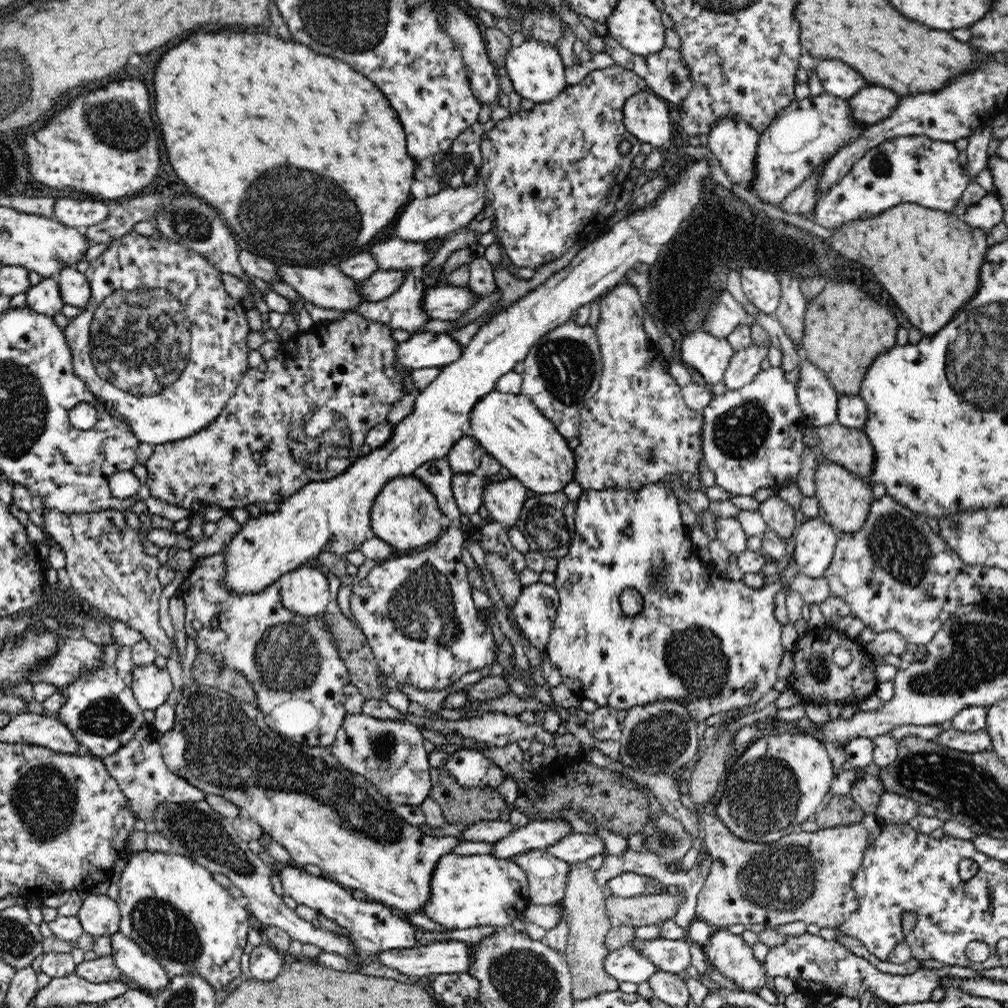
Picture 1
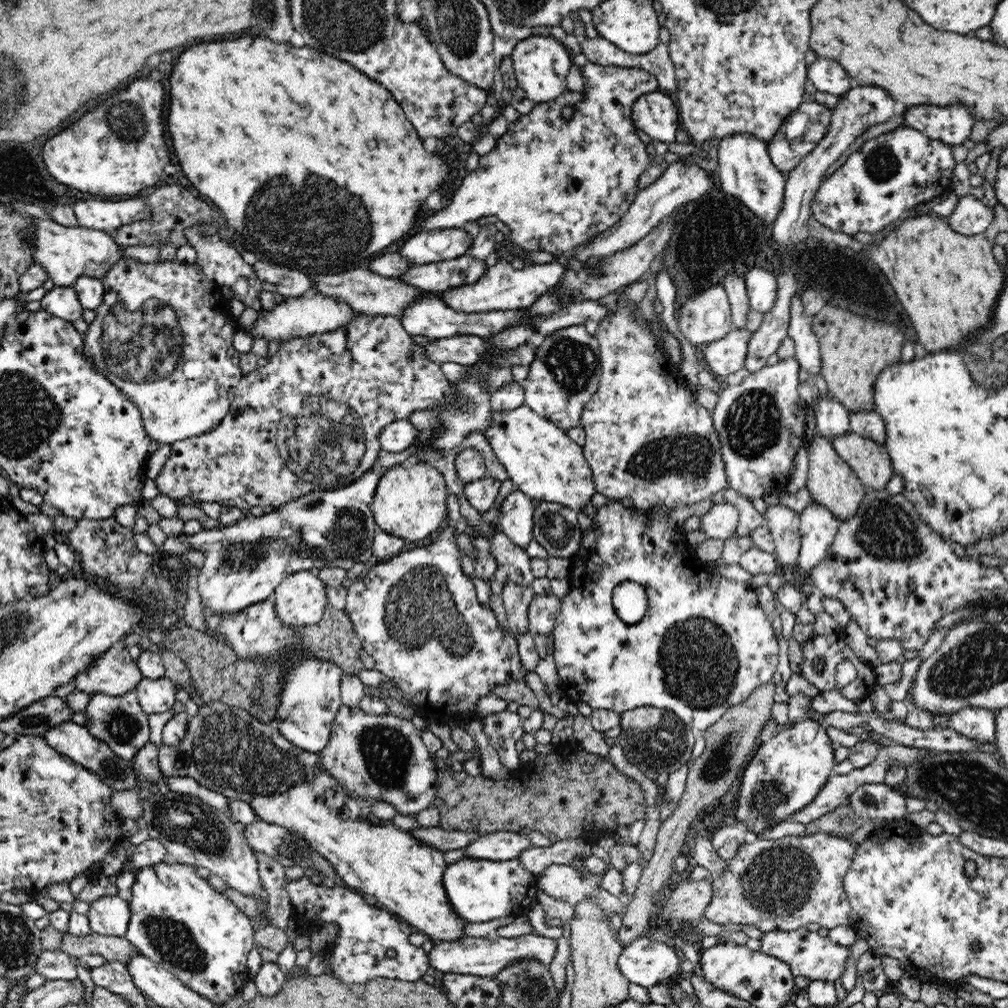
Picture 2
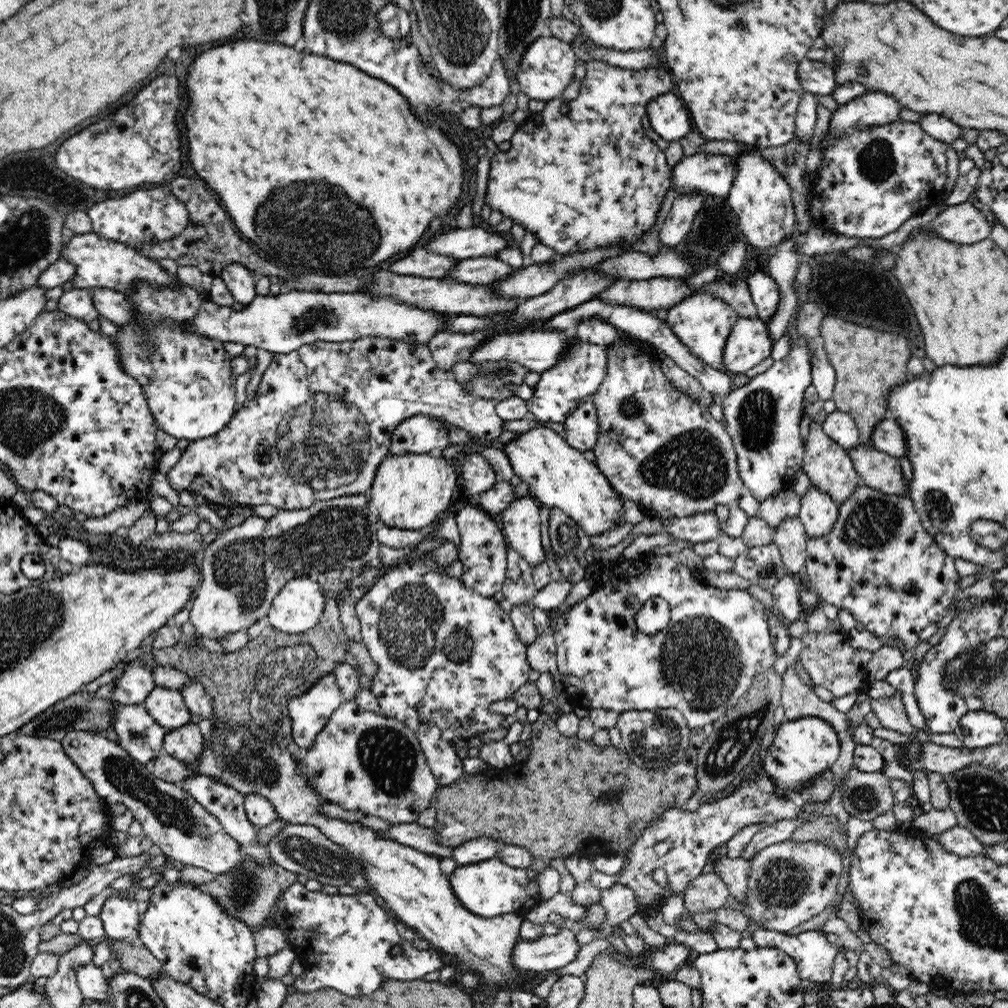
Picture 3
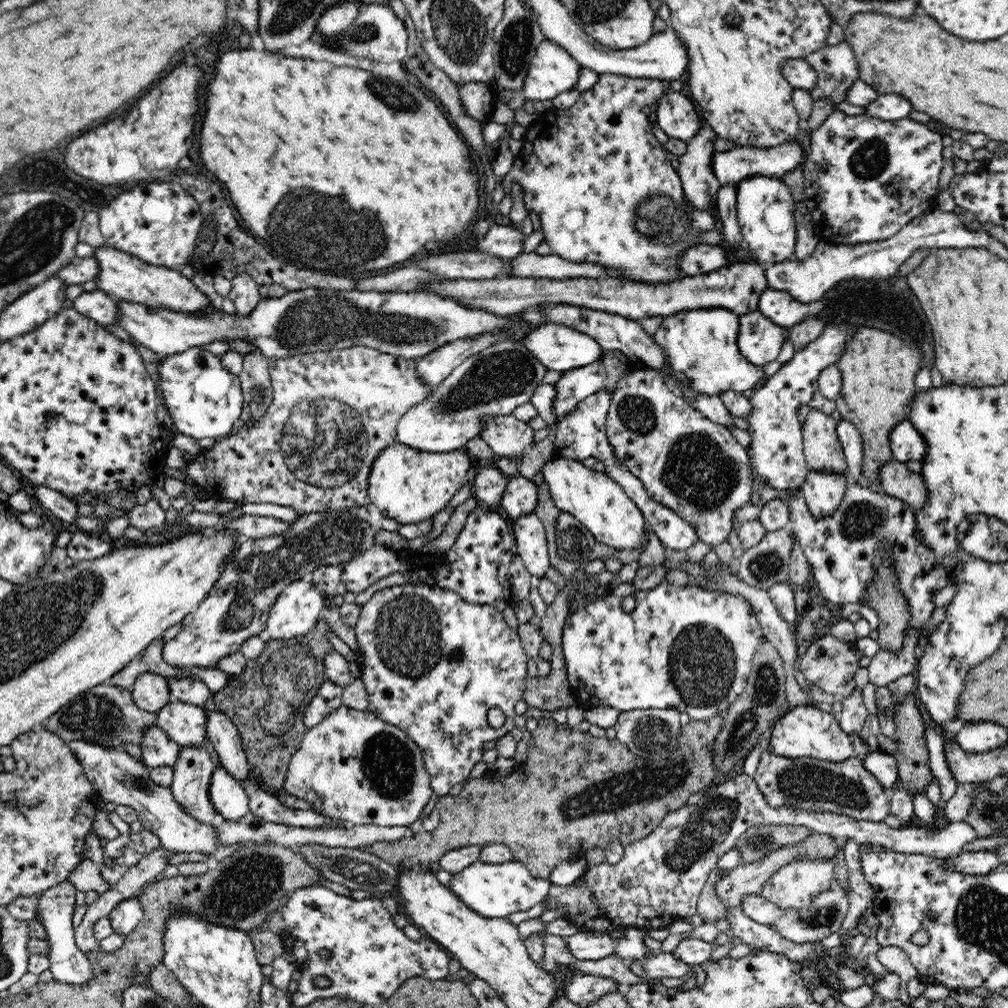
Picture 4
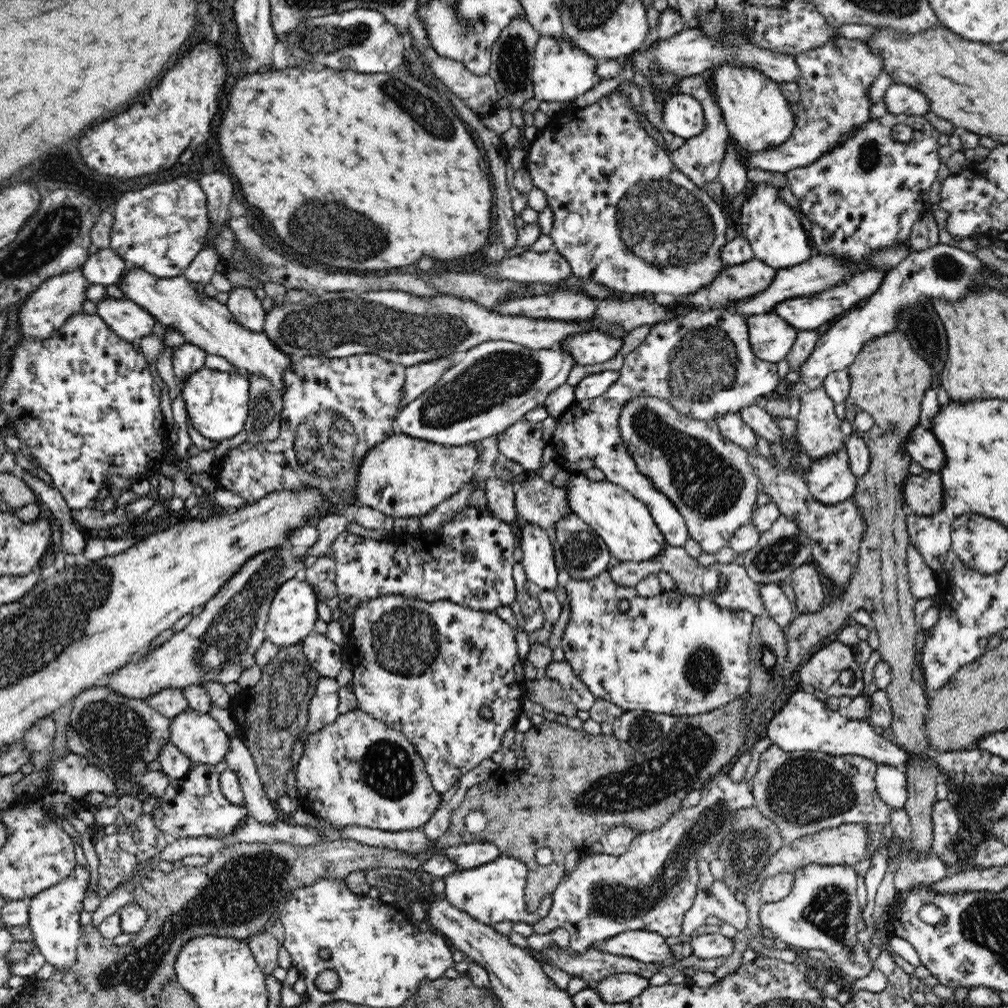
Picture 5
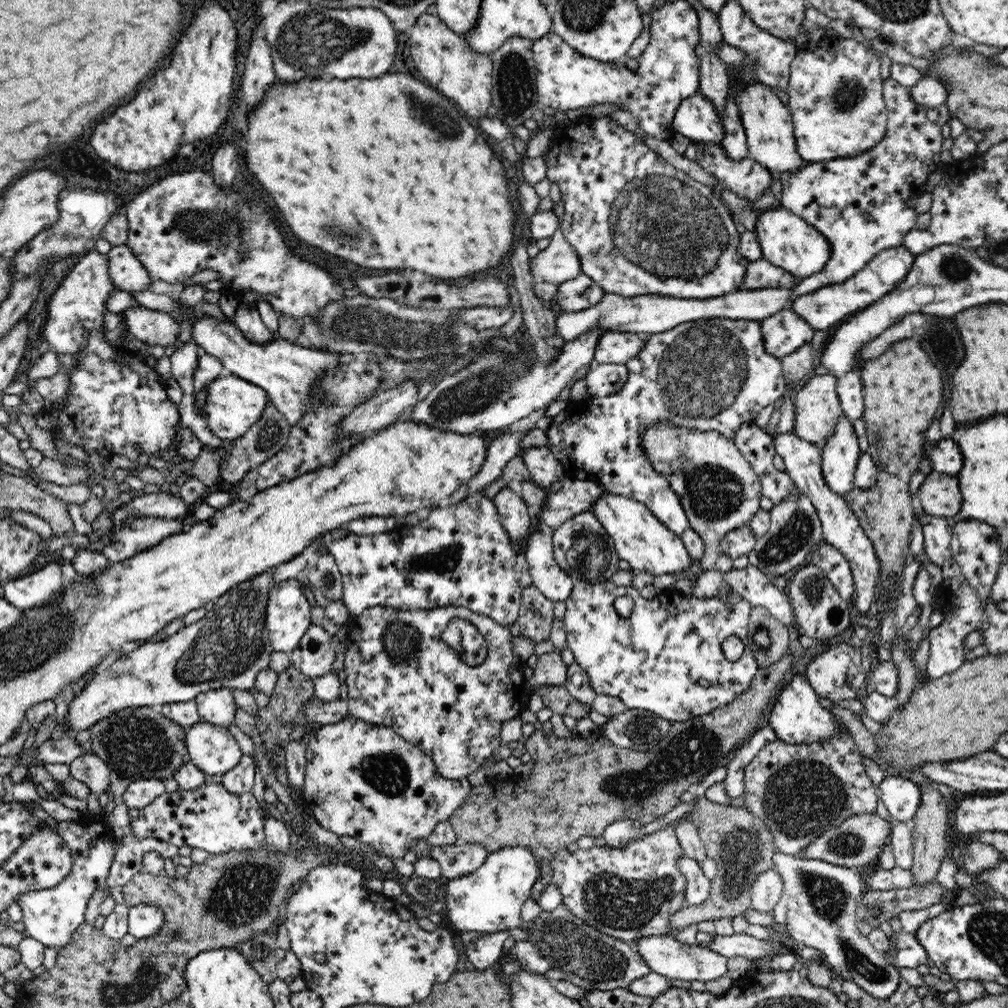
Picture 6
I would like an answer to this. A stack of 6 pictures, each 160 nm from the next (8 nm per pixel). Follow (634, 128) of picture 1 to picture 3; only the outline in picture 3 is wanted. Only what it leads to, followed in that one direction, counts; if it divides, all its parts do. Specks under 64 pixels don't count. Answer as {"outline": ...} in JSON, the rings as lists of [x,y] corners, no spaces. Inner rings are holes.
{"outline":[[[674,91],[652,98],[644,114],[651,128],[669,142],[679,140],[694,129],[686,105]]]}

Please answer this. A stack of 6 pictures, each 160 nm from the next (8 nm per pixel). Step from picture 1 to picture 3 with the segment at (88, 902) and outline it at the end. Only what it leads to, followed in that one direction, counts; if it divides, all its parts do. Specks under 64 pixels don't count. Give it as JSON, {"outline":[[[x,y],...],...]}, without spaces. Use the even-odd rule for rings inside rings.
{"outline":[[[112,894],[102,906],[98,918],[110,940],[137,939],[142,916],[137,903],[126,895]]]}

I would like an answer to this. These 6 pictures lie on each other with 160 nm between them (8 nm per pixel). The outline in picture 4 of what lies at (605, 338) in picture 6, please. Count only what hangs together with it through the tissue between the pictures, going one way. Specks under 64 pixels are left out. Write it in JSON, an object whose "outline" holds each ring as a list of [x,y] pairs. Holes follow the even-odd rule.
{"outline":[[[544,322],[533,330],[530,330],[524,338],[518,337],[515,342],[522,347],[526,347],[533,358],[540,361],[540,365],[544,365],[546,370],[556,370],[558,372],[566,372],[577,369],[586,364],[592,364],[602,357],[602,347],[592,337],[582,334],[569,326],[554,322]]]}

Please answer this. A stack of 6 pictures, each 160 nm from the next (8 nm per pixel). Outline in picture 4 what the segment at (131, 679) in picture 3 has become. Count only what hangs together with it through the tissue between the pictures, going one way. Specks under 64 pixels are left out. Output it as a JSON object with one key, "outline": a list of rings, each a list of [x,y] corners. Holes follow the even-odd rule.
{"outline":[[[150,671],[136,677],[133,690],[130,692],[134,704],[151,713],[158,712],[172,698],[166,677]]]}

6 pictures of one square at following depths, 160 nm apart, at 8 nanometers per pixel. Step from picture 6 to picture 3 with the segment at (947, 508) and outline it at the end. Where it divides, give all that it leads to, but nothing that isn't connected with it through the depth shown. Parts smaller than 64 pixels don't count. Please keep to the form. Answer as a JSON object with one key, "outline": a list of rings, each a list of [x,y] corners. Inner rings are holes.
{"outline":[[[858,442],[851,450],[847,450],[848,456],[852,459],[855,472],[864,479],[864,486],[882,492],[884,494],[908,495],[910,483],[904,481],[900,464],[896,462],[896,457],[889,456],[884,452],[874,449],[872,446]]]}

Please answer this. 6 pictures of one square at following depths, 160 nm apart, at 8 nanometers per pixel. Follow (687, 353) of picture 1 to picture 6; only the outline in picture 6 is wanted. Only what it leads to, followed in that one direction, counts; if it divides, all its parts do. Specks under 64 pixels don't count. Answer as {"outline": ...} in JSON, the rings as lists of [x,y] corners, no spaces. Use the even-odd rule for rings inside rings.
{"outline":[[[790,308],[782,309],[760,321],[764,351],[781,359],[792,354],[804,342],[810,342],[815,330]]]}

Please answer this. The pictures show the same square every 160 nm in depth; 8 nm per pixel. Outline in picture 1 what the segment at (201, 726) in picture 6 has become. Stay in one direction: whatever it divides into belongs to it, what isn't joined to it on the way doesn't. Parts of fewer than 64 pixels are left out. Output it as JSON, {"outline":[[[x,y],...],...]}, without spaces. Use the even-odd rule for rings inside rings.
{"outline":[[[154,662],[146,666],[133,664],[131,674],[131,693],[141,709],[156,710],[175,692],[166,666],[158,666]]]}

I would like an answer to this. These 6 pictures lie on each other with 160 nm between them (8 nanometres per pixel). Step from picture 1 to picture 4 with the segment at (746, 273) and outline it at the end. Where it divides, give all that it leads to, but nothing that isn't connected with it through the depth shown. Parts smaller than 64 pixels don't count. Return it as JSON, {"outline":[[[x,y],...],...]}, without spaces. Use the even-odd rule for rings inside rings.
{"outline":[[[766,286],[760,294],[757,310],[778,326],[789,329],[808,316],[818,316],[824,308],[826,301],[817,300],[802,304],[783,290],[774,290],[771,286]]]}

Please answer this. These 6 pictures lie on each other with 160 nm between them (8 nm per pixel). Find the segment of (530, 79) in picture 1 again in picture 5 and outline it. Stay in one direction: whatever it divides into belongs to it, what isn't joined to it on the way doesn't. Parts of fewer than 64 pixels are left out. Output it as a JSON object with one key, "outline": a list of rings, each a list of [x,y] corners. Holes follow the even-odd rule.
{"outline":[[[540,36],[535,46],[535,62],[531,75],[535,98],[548,102],[573,102],[577,96],[588,92],[600,82],[595,74],[597,62],[598,60],[568,41]]]}

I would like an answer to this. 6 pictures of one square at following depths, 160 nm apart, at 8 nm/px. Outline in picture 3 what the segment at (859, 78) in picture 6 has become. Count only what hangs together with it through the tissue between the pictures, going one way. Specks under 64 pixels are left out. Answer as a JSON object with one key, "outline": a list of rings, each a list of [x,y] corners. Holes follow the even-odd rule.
{"outline":[[[695,153],[683,156],[670,170],[670,188],[678,195],[704,193],[728,196],[734,178],[734,161],[724,155]]]}

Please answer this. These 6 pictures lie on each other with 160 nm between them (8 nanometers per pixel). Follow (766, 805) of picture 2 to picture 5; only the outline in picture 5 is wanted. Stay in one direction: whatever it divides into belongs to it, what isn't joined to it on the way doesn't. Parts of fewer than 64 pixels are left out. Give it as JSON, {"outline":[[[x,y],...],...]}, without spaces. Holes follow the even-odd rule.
{"outline":[[[803,689],[794,692],[789,698],[790,700],[773,716],[767,727],[767,736],[771,743],[784,752],[808,751],[830,756],[858,755],[877,764],[891,764],[901,770],[908,764],[908,753],[904,753],[904,750],[892,740],[884,739],[873,724],[866,721],[851,721],[842,711],[830,709],[826,703]]]}

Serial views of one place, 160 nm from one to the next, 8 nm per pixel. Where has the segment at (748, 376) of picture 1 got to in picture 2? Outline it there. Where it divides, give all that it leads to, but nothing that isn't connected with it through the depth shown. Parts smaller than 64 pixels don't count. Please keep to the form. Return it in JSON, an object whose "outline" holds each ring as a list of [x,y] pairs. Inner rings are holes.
{"outline":[[[784,269],[777,276],[777,299],[772,310],[763,313],[764,320],[760,328],[753,332],[748,340],[744,366],[749,374],[764,368],[768,358],[776,353],[780,342],[787,336],[788,312],[790,312],[790,300],[800,288],[796,285],[796,276],[790,269]]]}

